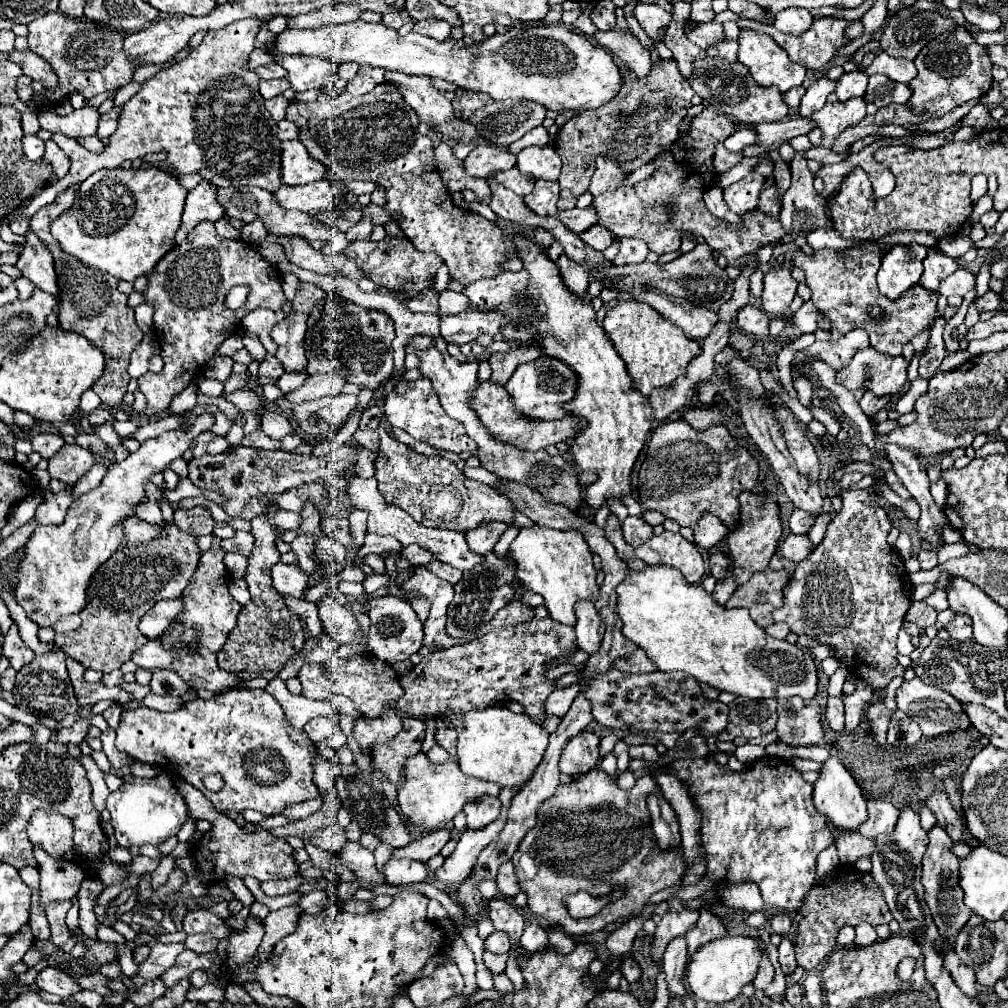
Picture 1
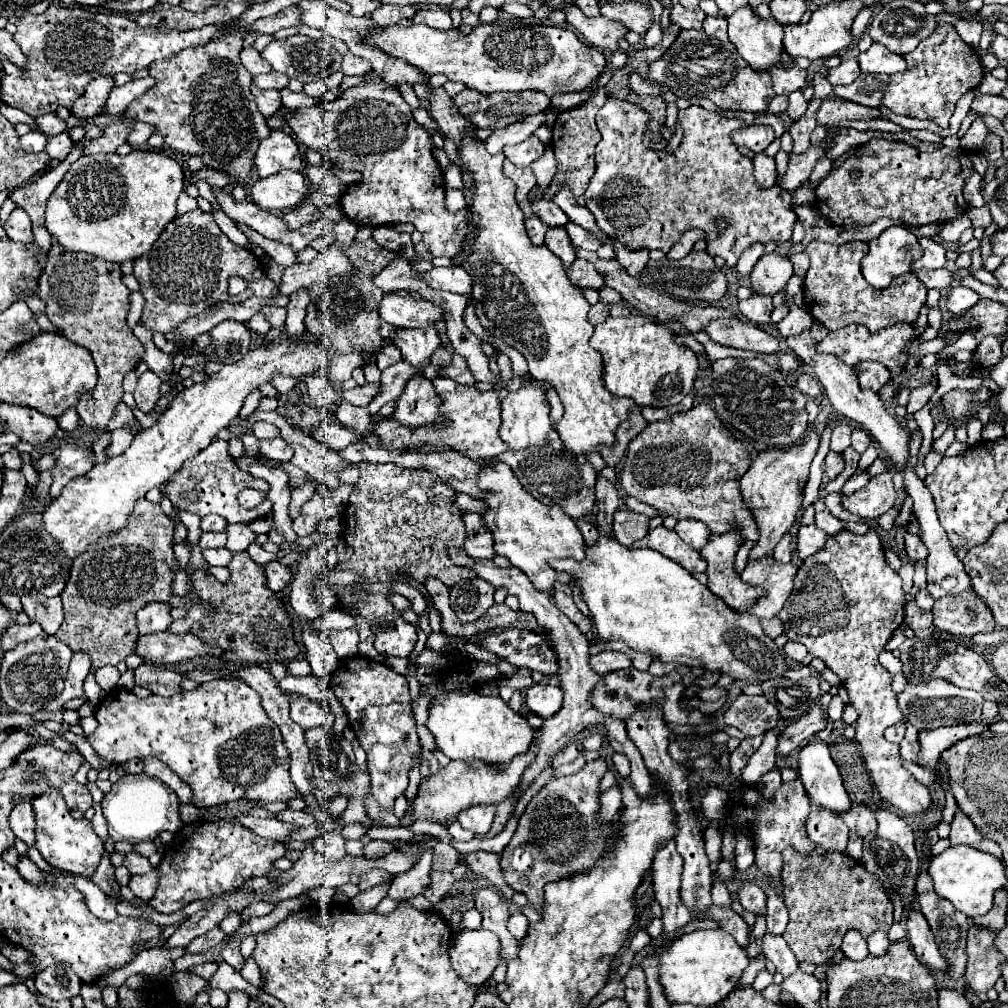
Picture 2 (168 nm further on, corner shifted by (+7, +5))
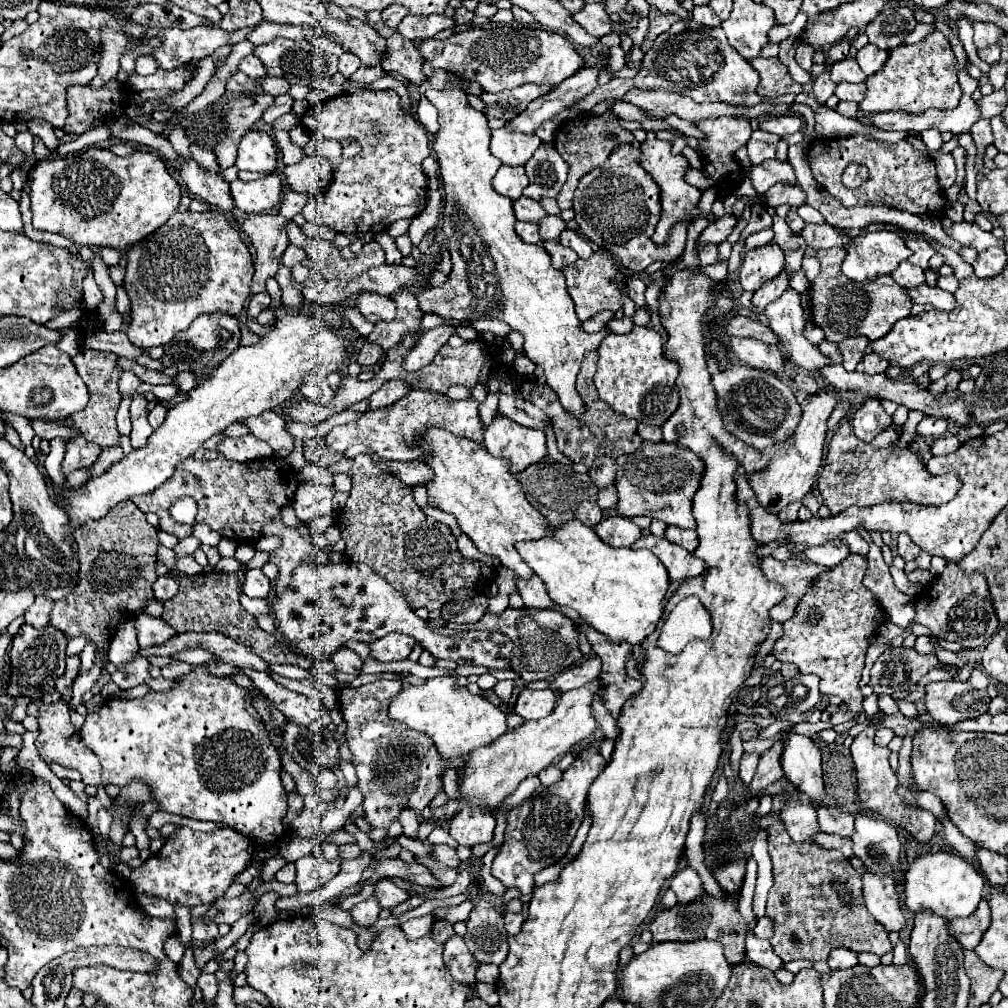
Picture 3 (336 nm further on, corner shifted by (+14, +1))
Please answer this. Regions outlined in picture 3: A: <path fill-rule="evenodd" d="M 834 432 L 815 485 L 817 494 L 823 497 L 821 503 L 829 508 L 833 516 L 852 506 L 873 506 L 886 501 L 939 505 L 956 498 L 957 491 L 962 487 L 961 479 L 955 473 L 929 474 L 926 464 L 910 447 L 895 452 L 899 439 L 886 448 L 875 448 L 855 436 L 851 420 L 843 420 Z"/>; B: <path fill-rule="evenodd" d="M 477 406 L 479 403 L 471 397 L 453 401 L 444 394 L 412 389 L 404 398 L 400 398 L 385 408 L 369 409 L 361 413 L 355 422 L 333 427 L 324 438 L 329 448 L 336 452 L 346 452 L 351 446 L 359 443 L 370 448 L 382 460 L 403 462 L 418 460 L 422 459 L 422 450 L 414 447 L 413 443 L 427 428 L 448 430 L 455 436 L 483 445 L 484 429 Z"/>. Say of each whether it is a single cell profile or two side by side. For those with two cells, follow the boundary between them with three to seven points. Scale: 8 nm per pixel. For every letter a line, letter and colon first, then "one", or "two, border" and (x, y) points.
A: one
B: one

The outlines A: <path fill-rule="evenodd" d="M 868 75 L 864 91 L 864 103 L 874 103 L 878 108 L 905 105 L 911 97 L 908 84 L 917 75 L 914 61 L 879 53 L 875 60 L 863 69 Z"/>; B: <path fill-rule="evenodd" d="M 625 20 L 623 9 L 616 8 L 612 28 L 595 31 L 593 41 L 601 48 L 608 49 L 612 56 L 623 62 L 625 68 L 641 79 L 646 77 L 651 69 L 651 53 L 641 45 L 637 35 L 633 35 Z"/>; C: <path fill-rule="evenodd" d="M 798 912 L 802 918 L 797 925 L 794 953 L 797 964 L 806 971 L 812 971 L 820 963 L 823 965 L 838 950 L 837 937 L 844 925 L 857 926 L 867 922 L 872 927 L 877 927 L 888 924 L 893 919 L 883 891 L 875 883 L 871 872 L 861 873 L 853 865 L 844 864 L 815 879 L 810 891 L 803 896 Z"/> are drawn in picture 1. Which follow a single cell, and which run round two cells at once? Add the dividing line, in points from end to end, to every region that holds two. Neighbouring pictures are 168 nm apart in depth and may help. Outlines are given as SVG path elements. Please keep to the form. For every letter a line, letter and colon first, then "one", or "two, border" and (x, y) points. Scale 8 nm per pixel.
A: two, border (868, 76), (876, 73), (884, 74), (893, 80), (907, 84)
B: one
C: one

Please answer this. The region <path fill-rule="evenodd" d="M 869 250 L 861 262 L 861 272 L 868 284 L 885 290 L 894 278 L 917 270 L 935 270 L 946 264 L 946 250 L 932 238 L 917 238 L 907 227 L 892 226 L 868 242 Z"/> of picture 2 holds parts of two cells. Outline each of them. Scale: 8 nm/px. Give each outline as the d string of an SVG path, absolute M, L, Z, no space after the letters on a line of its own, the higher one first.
M898 225L882 231L868 245L861 272L868 284L878 290L885 290L894 278L911 272L912 265L923 254L916 235Z
M927 237L919 238L919 244L922 246L923 254L917 262L914 262L911 271L935 270L944 267L947 257L943 246Z

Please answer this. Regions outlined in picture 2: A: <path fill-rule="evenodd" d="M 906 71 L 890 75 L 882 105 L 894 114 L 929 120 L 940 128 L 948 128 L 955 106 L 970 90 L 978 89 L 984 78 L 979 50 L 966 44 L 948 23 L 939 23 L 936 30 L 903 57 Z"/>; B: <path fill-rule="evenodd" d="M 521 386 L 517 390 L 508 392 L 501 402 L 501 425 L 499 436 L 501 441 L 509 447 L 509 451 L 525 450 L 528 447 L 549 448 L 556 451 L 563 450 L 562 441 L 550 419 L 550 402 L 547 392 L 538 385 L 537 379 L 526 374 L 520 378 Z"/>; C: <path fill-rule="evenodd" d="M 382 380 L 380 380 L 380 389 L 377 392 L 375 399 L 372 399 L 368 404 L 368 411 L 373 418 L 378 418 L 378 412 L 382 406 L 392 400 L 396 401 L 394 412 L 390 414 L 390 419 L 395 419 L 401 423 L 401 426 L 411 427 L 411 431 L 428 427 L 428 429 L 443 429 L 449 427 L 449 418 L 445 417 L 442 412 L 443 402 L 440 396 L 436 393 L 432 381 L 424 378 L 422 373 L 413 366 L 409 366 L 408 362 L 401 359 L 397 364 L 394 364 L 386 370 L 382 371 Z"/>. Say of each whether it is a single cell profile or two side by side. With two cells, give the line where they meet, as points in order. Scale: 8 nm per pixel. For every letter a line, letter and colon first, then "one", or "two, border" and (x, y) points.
A: one
B: one
C: two, border (418, 373), (415, 373), (405, 383), (395, 400)

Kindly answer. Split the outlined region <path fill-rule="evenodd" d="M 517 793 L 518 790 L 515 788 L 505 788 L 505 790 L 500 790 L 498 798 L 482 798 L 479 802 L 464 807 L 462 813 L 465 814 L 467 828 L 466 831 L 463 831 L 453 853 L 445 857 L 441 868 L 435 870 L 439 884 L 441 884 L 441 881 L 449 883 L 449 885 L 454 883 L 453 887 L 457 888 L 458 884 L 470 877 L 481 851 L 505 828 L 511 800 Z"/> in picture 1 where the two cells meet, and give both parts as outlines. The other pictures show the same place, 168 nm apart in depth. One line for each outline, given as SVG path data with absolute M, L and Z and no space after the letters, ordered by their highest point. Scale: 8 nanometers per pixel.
M515 788L500 790L498 799L502 803L501 812L495 821L482 830L474 831L466 828L466 831L463 831L453 853L445 857L441 868L435 870L439 884L441 881L449 885L454 883L453 887L457 888L458 884L470 877L481 851L505 828L511 800L517 793L518 790Z
M486 797L465 806L462 813L465 814L467 828L477 831L487 827L501 812L501 805L498 798Z

